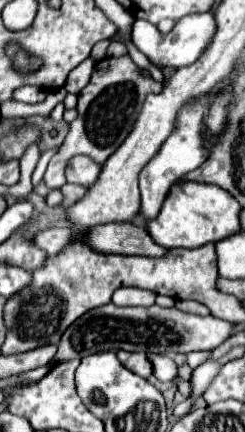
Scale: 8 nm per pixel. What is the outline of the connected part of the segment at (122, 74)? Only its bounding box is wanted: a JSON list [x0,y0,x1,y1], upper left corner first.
[44,55,162,189]

